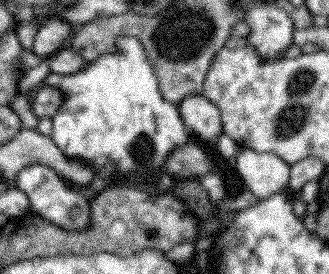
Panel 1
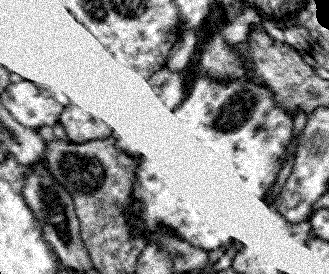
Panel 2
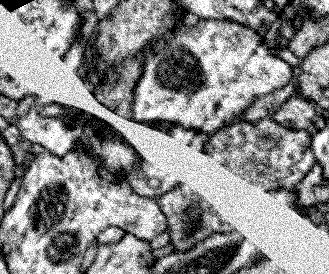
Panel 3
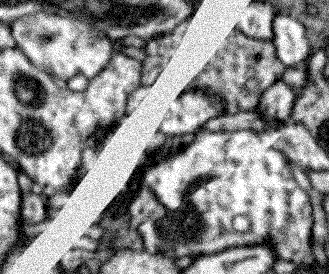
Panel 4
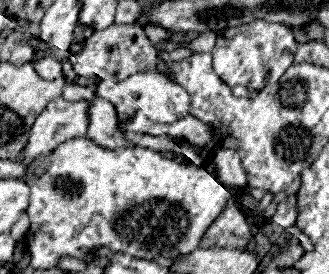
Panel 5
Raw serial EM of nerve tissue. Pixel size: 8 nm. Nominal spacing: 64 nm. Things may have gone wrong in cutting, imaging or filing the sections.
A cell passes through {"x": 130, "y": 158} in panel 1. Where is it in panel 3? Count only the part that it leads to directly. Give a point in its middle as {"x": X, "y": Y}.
{"x": 203, "y": 76}

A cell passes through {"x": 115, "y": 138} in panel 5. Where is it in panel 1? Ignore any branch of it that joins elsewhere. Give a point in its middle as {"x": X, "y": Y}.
{"x": 67, "y": 63}

